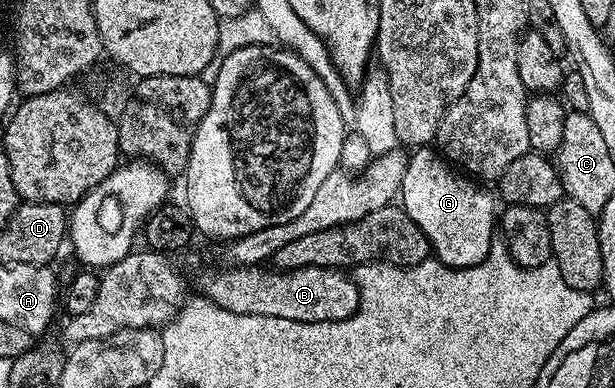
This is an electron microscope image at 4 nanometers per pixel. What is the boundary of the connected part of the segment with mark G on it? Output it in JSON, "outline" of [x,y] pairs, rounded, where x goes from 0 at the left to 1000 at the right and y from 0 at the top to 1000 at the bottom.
{"outline":[[[683,376],[672,392],[663,402],[663,436],[647,497],[649,513],[657,513],[657,549],[693,603],[707,668],[735,691],[784,678],[803,626],[800,595],[810,588],[803,505],[800,518],[797,497],[785,495],[772,461],[743,441],[707,379]]]}

